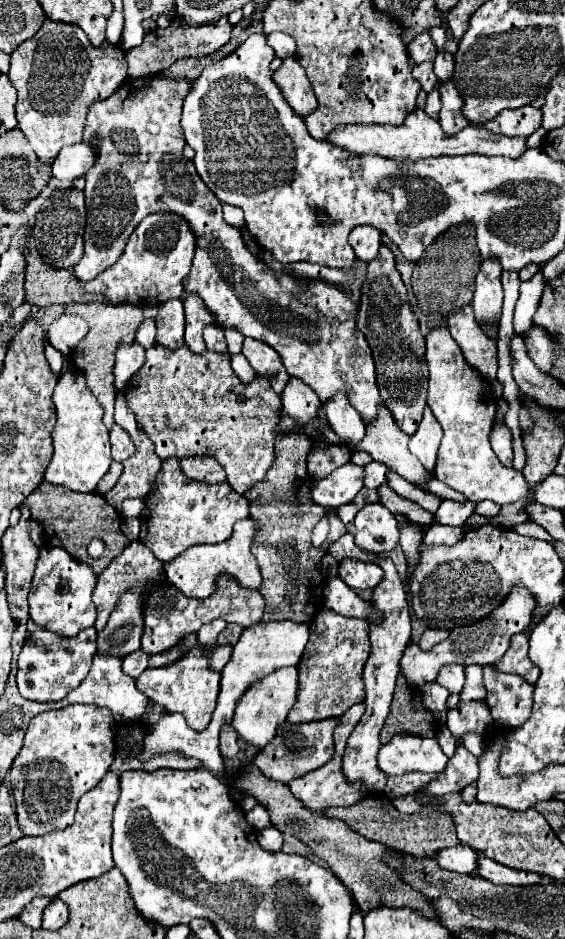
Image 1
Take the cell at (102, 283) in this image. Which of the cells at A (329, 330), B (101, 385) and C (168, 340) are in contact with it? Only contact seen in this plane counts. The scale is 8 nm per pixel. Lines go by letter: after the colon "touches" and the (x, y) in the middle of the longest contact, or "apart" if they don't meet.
A: touches (133, 231)
B: touches (126, 303)
C: touches (169, 299)

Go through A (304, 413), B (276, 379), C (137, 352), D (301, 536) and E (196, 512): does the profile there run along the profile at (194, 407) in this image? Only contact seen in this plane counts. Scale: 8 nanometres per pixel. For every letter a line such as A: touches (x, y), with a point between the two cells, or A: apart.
A: touches (280, 400)
B: touches (268, 384)
C: touches (140, 368)
D: touches (269, 467)
E: touches (232, 488)

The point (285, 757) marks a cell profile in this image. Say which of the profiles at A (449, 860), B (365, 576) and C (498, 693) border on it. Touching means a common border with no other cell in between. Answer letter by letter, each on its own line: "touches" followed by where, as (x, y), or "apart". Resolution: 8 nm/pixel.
A: apart
B: apart
C: apart

